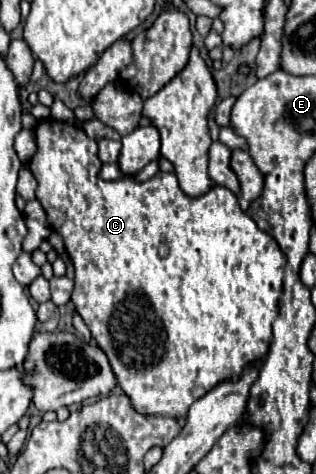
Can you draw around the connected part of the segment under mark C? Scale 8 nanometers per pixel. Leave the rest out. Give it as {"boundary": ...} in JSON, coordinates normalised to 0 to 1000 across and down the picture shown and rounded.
{"boundary":[[[165,247],[127,251],[108,268],[114,285],[114,323],[76,344],[108,378],[120,382],[114,399],[114,420],[133,428],[152,475],[165,487],[190,492],[203,504],[209,534],[222,538],[234,555],[234,618],[228,618],[228,639],[241,643],[247,660],[259,665],[266,681],[278,686],[291,711],[304,715],[310,732],[342,749],[348,770],[367,787],[373,812],[392,821],[392,829],[411,838],[418,854],[430,867],[456,876],[538,876],[538,880],[582,880],[595,871],[595,859],[652,833],[677,812],[715,800],[747,800],[766,778],[791,762],[829,762],[829,753],[848,745],[848,728],[861,719],[861,677],[873,669],[873,635],[886,627],[892,610],[892,580],[905,563],[905,542],[848,500],[848,492],[823,487],[816,475],[785,458],[759,432],[753,416],[703,390],[671,390],[671,399],[633,416],[595,416],[570,390],[557,365],[519,365],[500,361],[481,378],[468,382],[430,382],[430,378],[380,378],[380,382],[329,382],[316,373],[323,340],[310,335],[310,302],[278,293],[278,285],[222,259],[177,255]]]}

